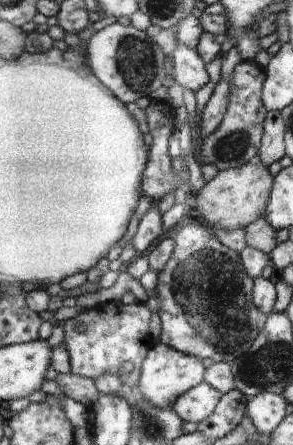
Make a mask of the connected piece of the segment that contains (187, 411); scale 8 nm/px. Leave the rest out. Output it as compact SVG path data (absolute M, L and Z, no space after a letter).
M199 383L175 404L175 410L186 423L201 423L213 415L222 400L222 394L207 383Z

